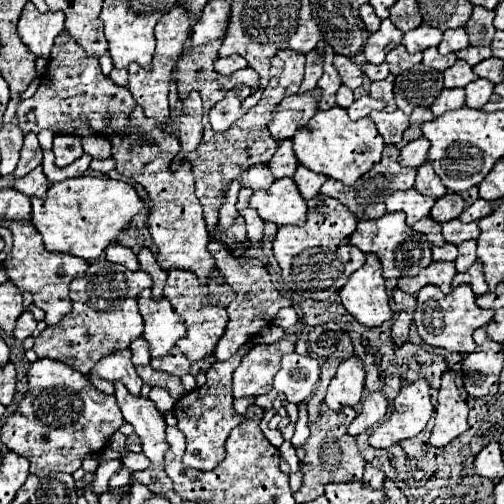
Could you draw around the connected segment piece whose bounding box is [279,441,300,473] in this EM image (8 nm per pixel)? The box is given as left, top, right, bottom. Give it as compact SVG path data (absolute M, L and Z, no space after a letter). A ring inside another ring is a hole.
M286 441L284 442L280 448L279 448L280 456L288 462L290 466L290 473L295 473L299 471L299 462L300 460L298 459L296 455L296 450L291 444L291 442Z

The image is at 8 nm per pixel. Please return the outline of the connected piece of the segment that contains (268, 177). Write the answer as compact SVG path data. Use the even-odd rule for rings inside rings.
M256 165L256 167L250 167L248 171L244 171L244 175L240 175L238 181L242 187L260 191L260 189L268 189L274 183L274 177L266 165Z

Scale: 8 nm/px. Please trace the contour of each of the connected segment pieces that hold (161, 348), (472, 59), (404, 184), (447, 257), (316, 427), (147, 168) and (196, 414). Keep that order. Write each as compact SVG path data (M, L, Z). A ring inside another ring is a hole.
M144 289L138 295L138 307L144 317L144 339L150 343L152 357L164 357L178 339L184 337L186 325L172 309L168 299L152 299L152 291Z
M468 45L466 49L456 51L456 57L470 63L470 65L476 65L476 63L492 57L492 51L490 51L490 47L472 47L472 45Z
M386 145L384 153L382 153L382 161L376 163L376 167L372 167L372 171L368 171L368 175L364 175L364 179L360 179L360 183L354 183L350 189L342 187L342 191L338 191L338 183L336 179L328 179L320 193L338 199L342 205L346 205L358 219L378 219L386 213L386 205L384 199L398 189L410 189L414 185L414 177L416 177L416 169L408 169L408 167L400 167L398 163L398 147L396 145Z
M444 243L442 247L432 247L434 261L454 261L458 257L458 249L452 243Z
M324 407L318 423L310 425L310 437L304 445L306 457L300 463L300 471L304 471L304 483L302 483L302 489L294 493L294 499L298 503L306 503L310 499L324 495L324 485L328 483L348 483L348 481L356 481L362 477L368 461L360 455L356 437L346 433L346 427L352 423L352 419L354 419L352 407L346 407L338 413Z
M136 107L132 113L134 113L130 115L132 123L126 129L126 135L110 137L116 171L144 185L150 195L152 207L146 223L154 243L158 245L156 259L160 267L164 271L170 271L172 267L180 267L184 271L192 271L200 279L200 283L208 283L212 273L216 271L216 259L212 259L212 253L208 253L208 243L212 239L206 229L200 199L196 199L194 195L196 187L194 187L192 166L185 161L178 171L170 171L170 161L180 151L178 139L174 135L164 133L154 119L144 117L140 107ZM168 151L176 151L176 153L168 155Z
M234 355L228 361L216 361L206 372L206 383L201 388L186 393L174 405L178 429L186 435L184 465L200 471L214 469L224 459L224 441L230 431L244 419L232 407L232 375L240 365L240 357Z

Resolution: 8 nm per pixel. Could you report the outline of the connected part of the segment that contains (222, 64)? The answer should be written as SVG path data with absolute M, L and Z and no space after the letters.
M232 55L232 57L226 57L226 59L218 59L216 61L216 71L222 73L222 75L232 75L234 71L242 69L242 67L248 67L246 59L240 57L240 55Z

